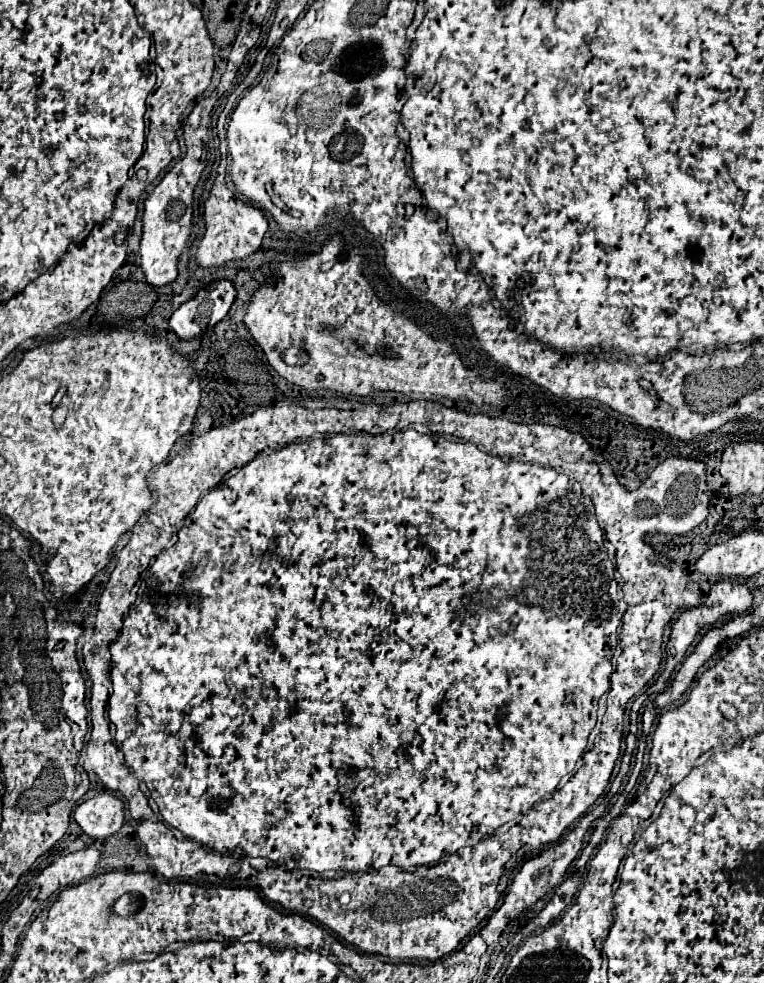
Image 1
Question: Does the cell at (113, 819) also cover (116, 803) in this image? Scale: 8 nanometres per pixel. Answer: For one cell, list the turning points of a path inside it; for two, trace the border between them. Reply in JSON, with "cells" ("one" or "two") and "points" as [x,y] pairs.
{"cells":"one","points":[[119,813]]}

